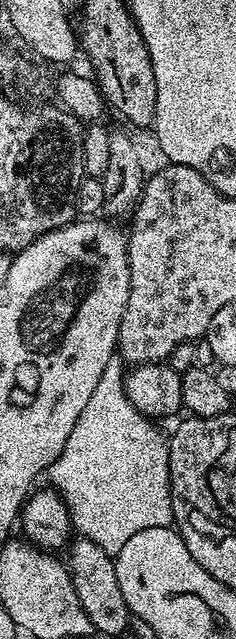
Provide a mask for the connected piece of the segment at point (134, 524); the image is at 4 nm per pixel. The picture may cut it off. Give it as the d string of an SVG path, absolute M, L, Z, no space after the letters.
M114 351L111 359L107 359L107 368L95 392L87 399L87 407L83 407L79 419L75 419L75 431L71 431L67 443L63 443L63 451L59 451L59 459L55 459L47 471L48 484L65 500L72 528L111 555L118 553L131 535L139 535L139 531L147 531L147 527L174 524L169 494L169 443L166 434L161 434L153 426L156 424L127 399L126 372L127 362L120 352Z

